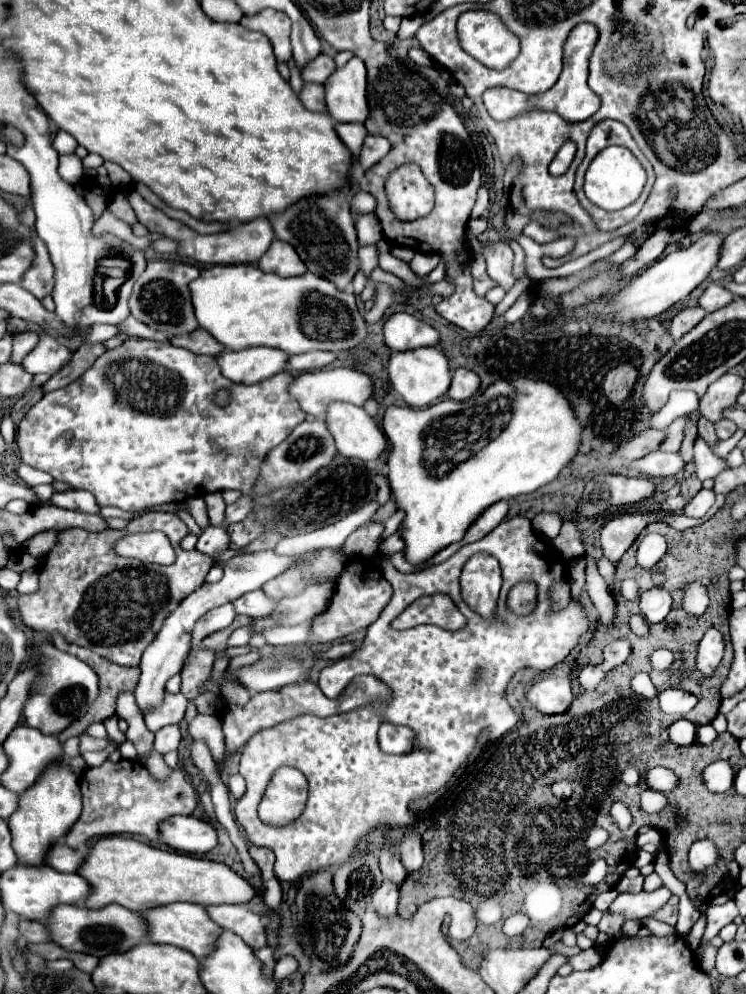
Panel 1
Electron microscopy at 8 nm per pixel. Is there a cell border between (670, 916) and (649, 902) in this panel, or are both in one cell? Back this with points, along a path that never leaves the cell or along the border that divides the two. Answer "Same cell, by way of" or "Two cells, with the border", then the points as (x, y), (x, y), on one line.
Two cells, with the border (652, 917), (655, 913), (657, 913), (657, 911), (659, 911), (659, 909), (662, 909), (669, 902), (669, 899), (672, 897), (672, 895)

